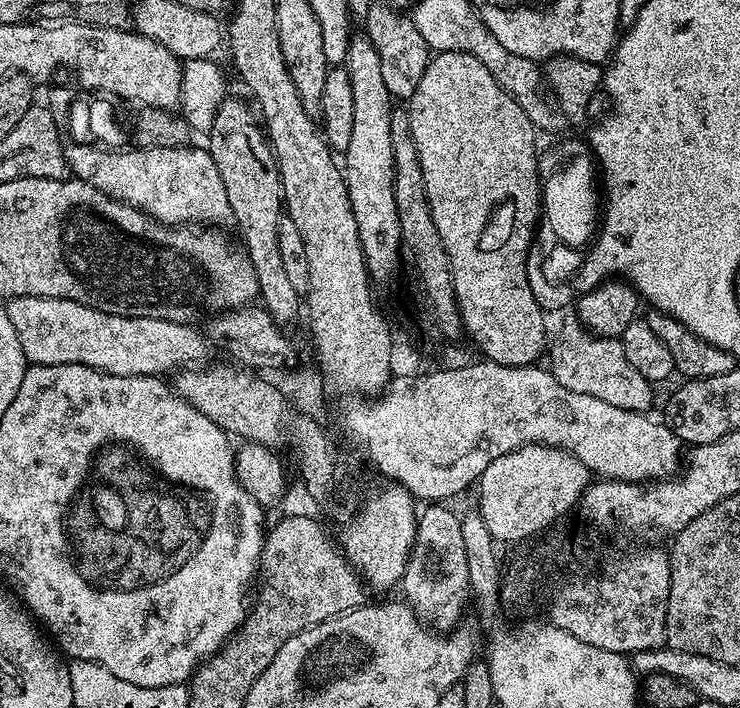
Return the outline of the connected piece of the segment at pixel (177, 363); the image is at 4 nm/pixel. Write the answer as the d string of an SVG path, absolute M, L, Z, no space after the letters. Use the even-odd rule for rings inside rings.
M14 298L7 301L8 317L14 322L14 334L22 342L24 357L29 365L34 364L81 364L96 368L112 376L158 376L164 372L175 373L189 366L200 366L210 351L210 345L199 327L178 322L166 322L162 318L142 318L141 316L119 316L82 306L78 302L58 298Z

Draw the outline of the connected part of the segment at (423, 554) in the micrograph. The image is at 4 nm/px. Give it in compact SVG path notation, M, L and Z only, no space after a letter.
M432 502L416 521L416 545L408 556L404 571L403 599L417 618L429 628L447 634L461 623L464 607L470 604L470 574L466 566L466 546L462 542L461 517L455 516L444 502Z

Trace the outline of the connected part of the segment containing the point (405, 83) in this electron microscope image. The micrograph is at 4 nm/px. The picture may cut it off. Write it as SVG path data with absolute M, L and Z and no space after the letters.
M391 3L388 4L369 6L368 13L364 16L362 32L370 38L374 50L378 50L378 62L382 65L382 78L386 82L386 90L397 101L407 102L412 99L414 90L418 90L422 74L426 74L430 49L419 34L411 15L405 14Z

